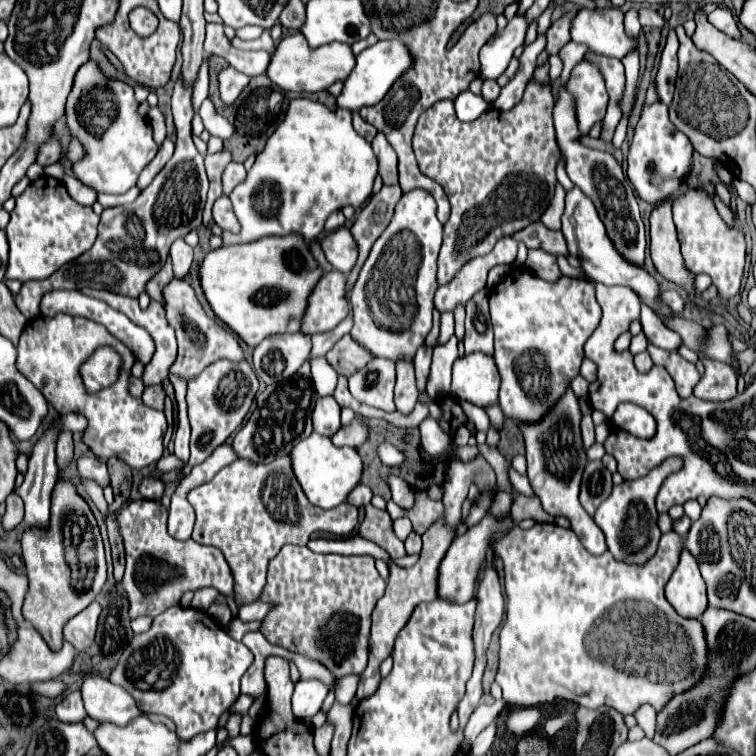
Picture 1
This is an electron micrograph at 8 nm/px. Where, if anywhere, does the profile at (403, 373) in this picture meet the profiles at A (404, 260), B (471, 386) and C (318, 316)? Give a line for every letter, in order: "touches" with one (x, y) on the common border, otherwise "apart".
A: touches (403, 358)
B: apart
C: apart

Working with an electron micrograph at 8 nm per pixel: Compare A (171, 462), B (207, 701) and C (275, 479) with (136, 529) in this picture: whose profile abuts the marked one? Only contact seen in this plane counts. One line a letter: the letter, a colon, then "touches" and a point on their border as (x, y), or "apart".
A: apart
B: touches (166, 610)
C: touches (223, 556)

